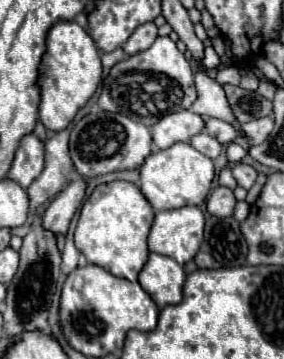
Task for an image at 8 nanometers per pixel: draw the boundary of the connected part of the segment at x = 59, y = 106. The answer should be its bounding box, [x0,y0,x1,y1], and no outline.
[40,22,102,132]

